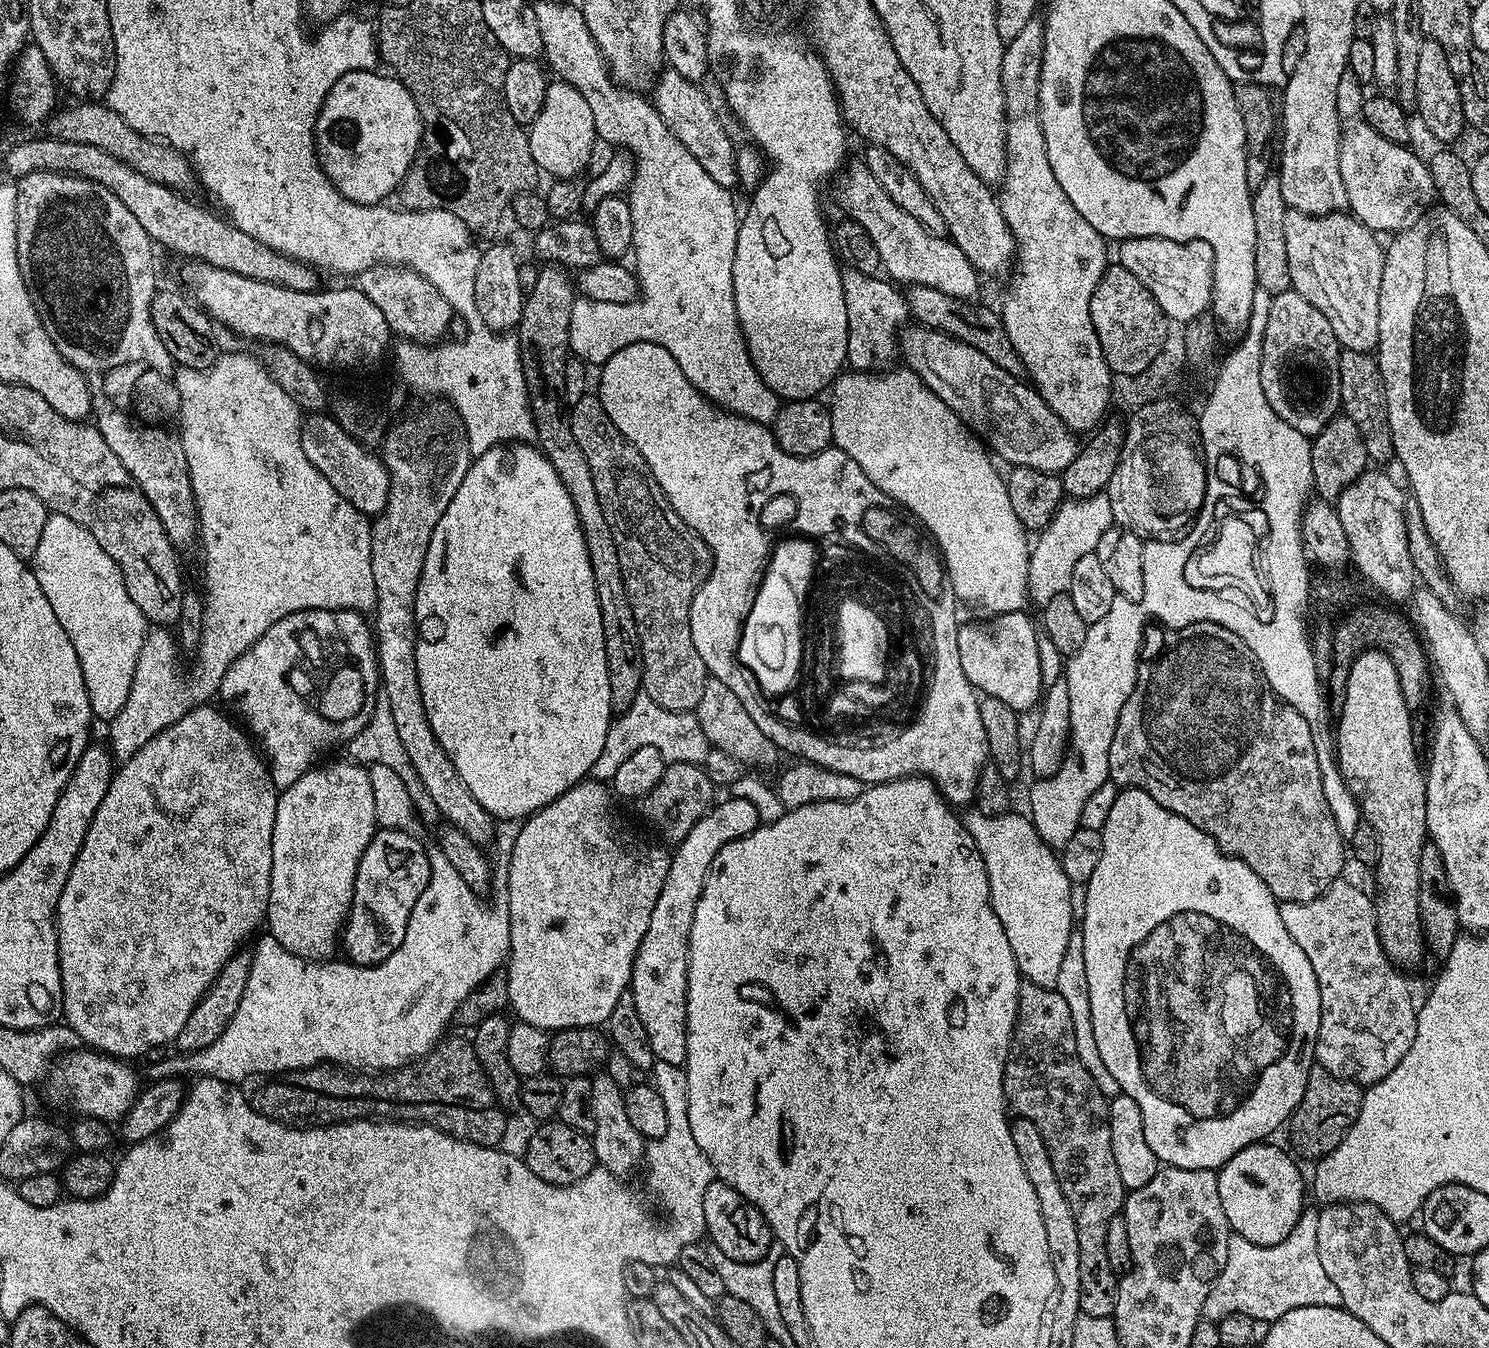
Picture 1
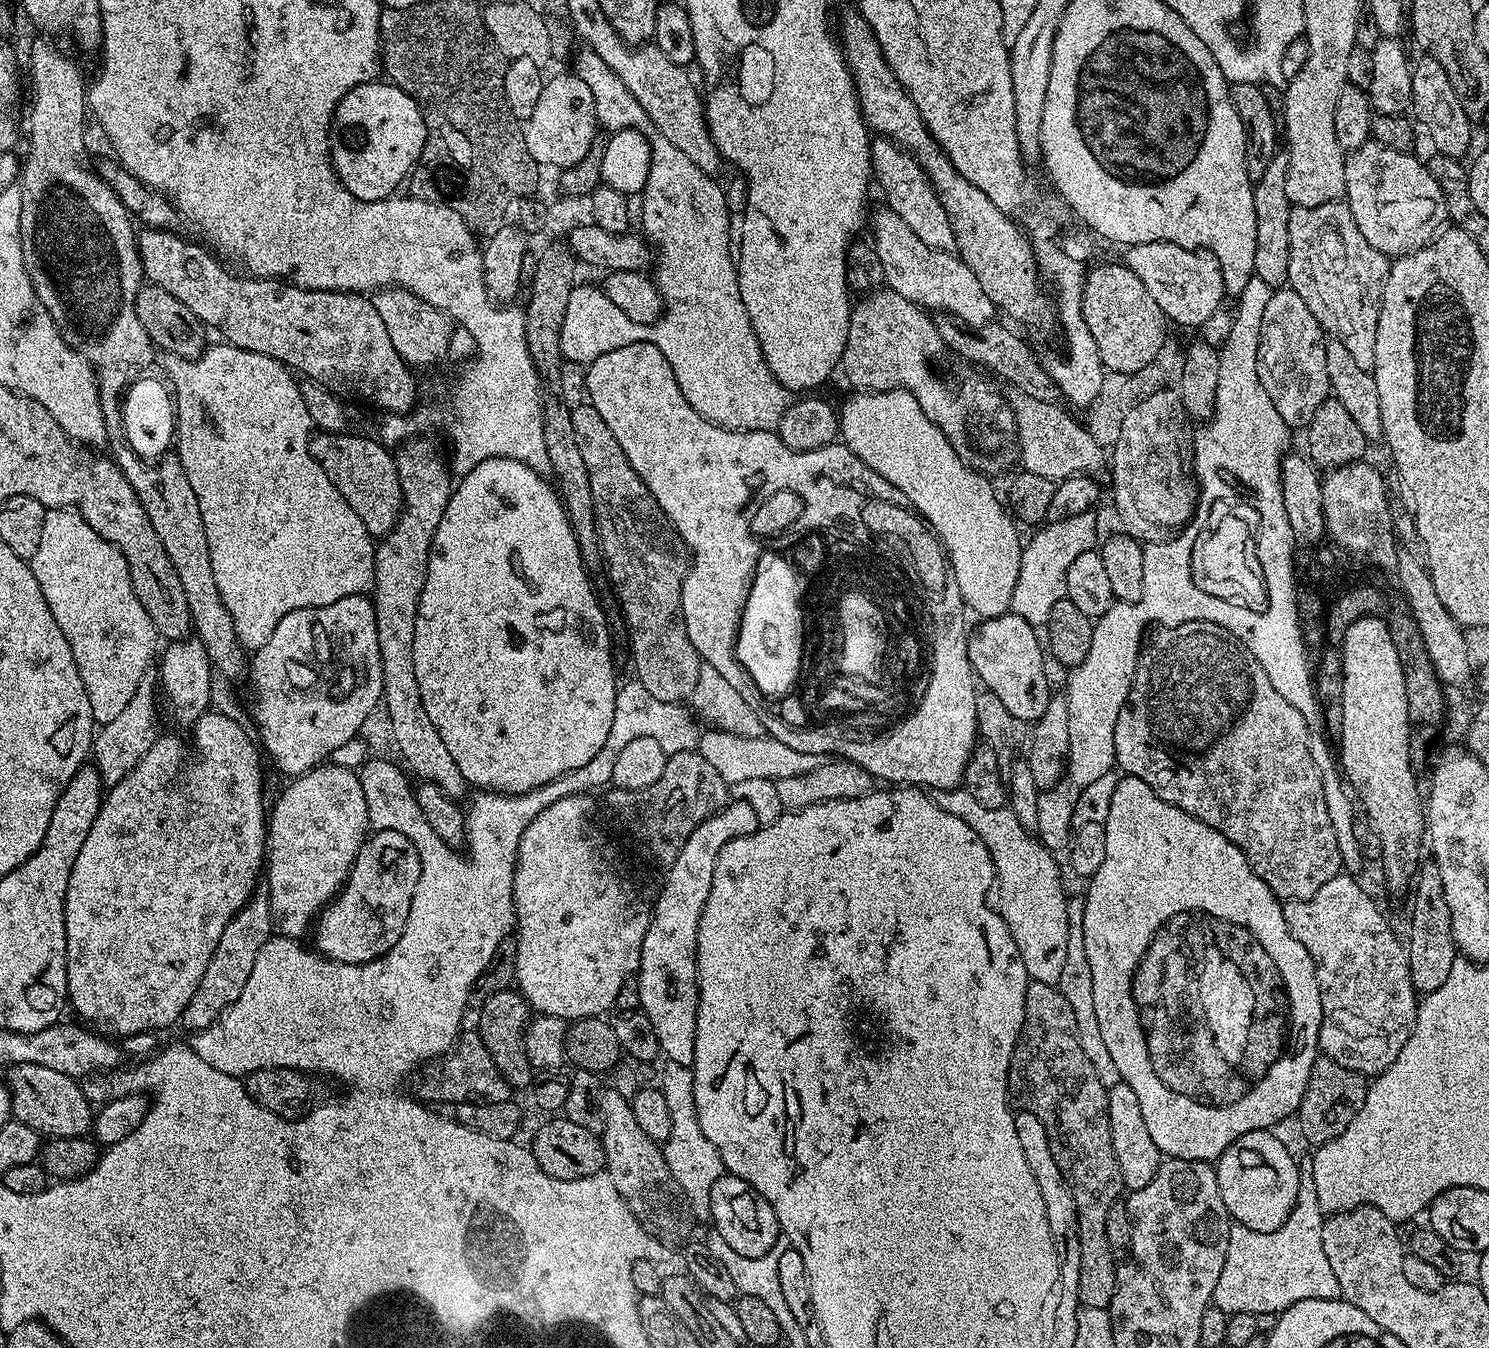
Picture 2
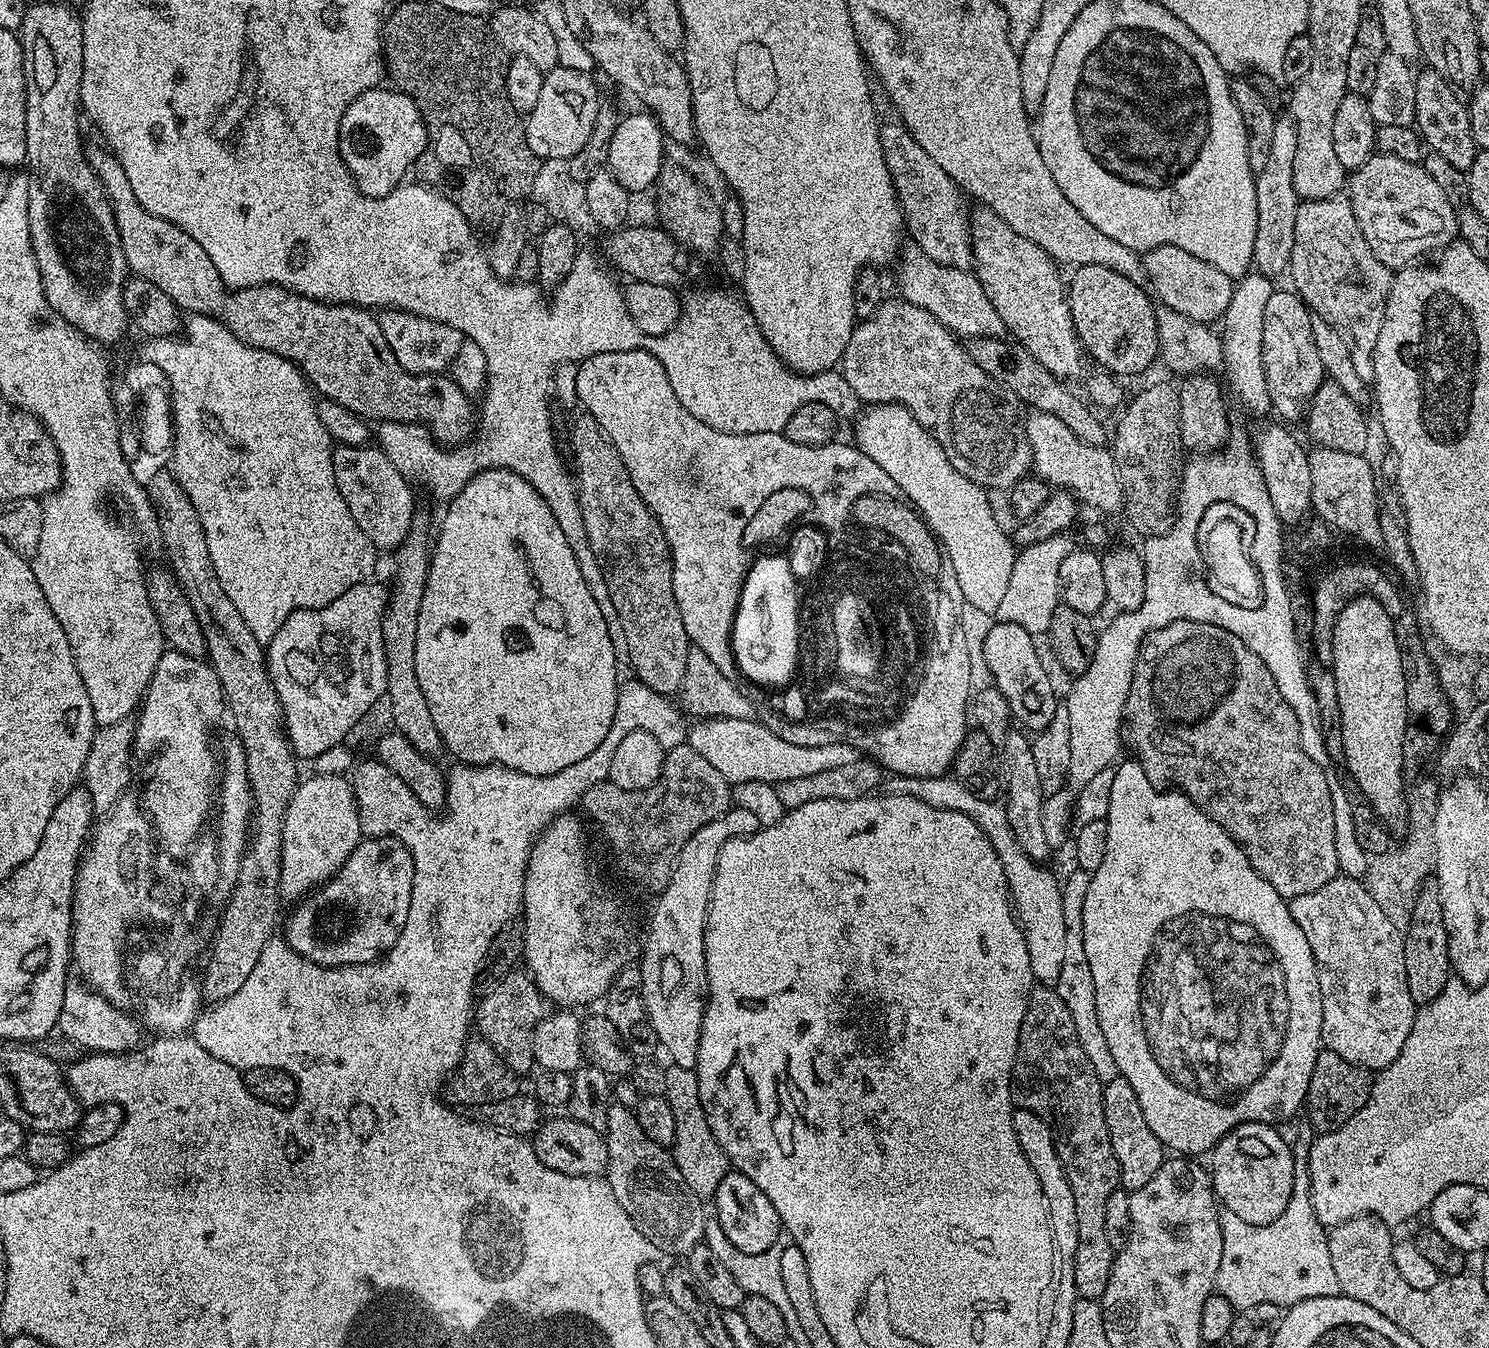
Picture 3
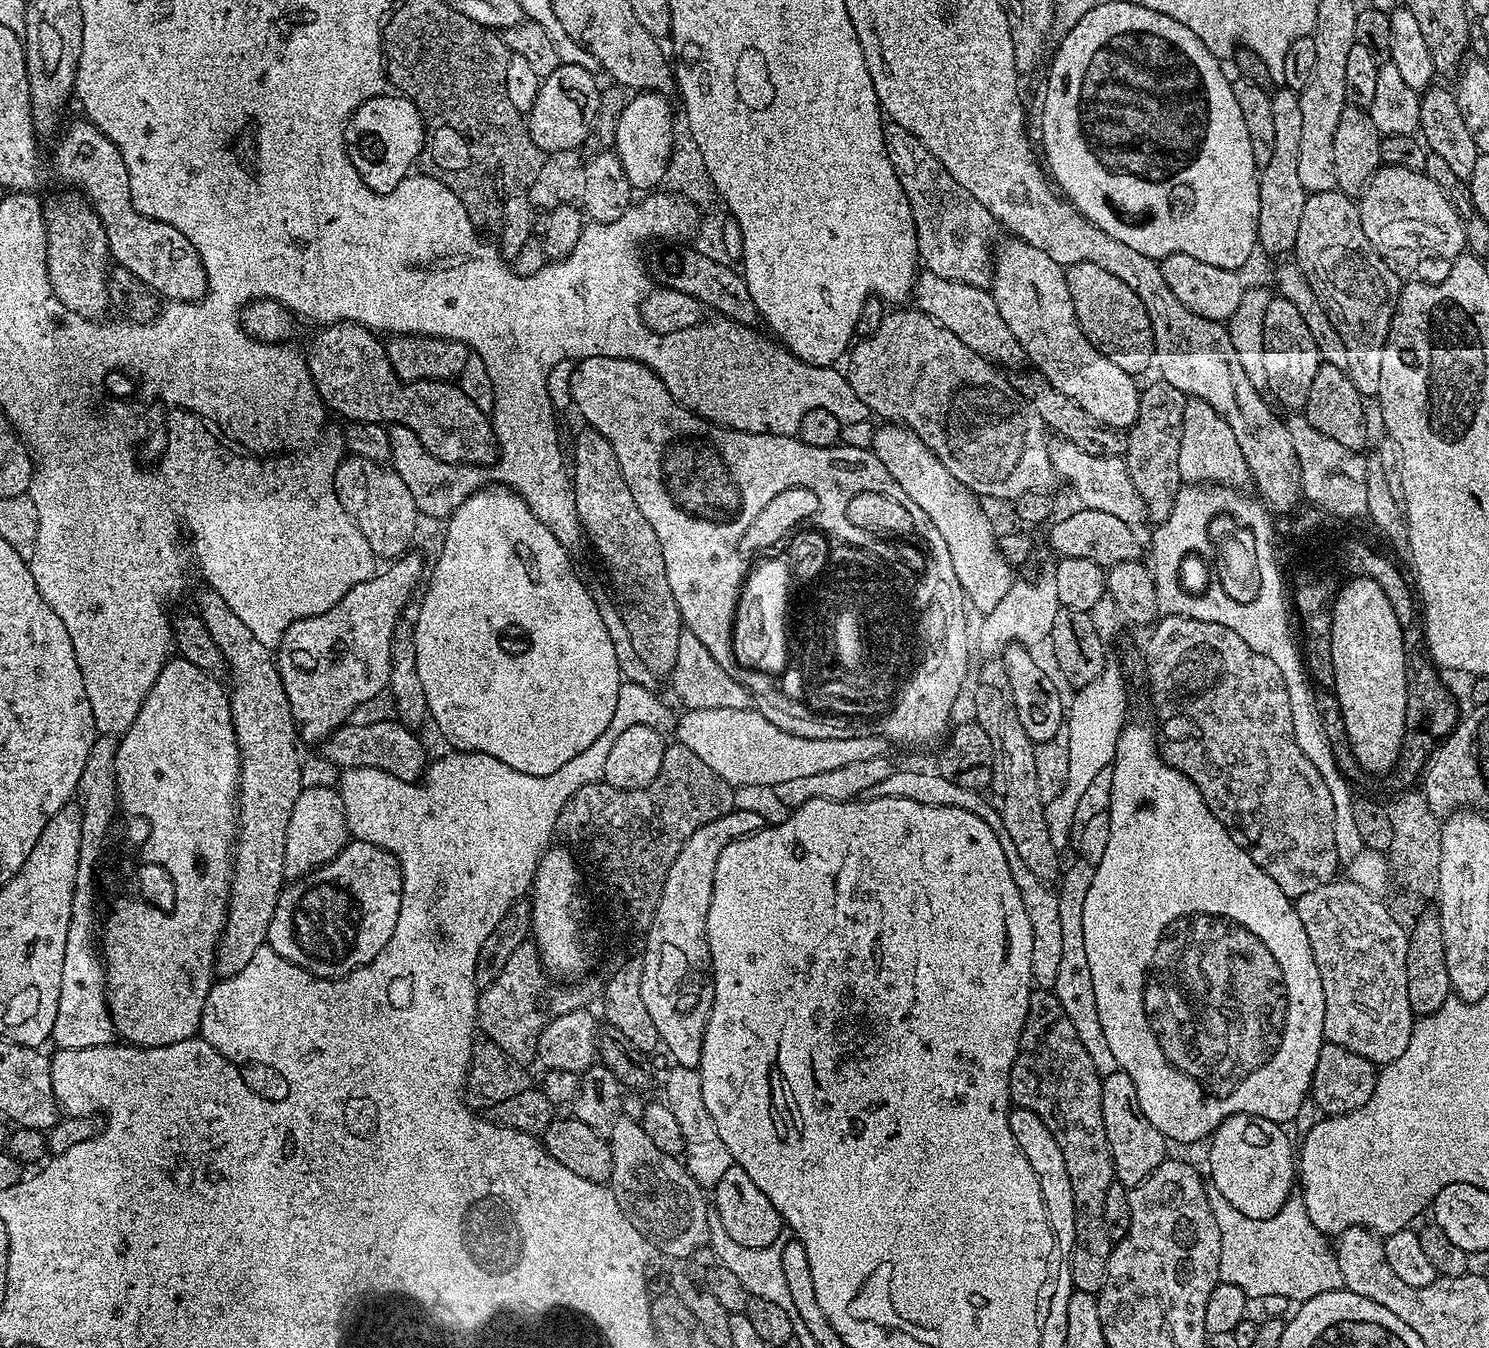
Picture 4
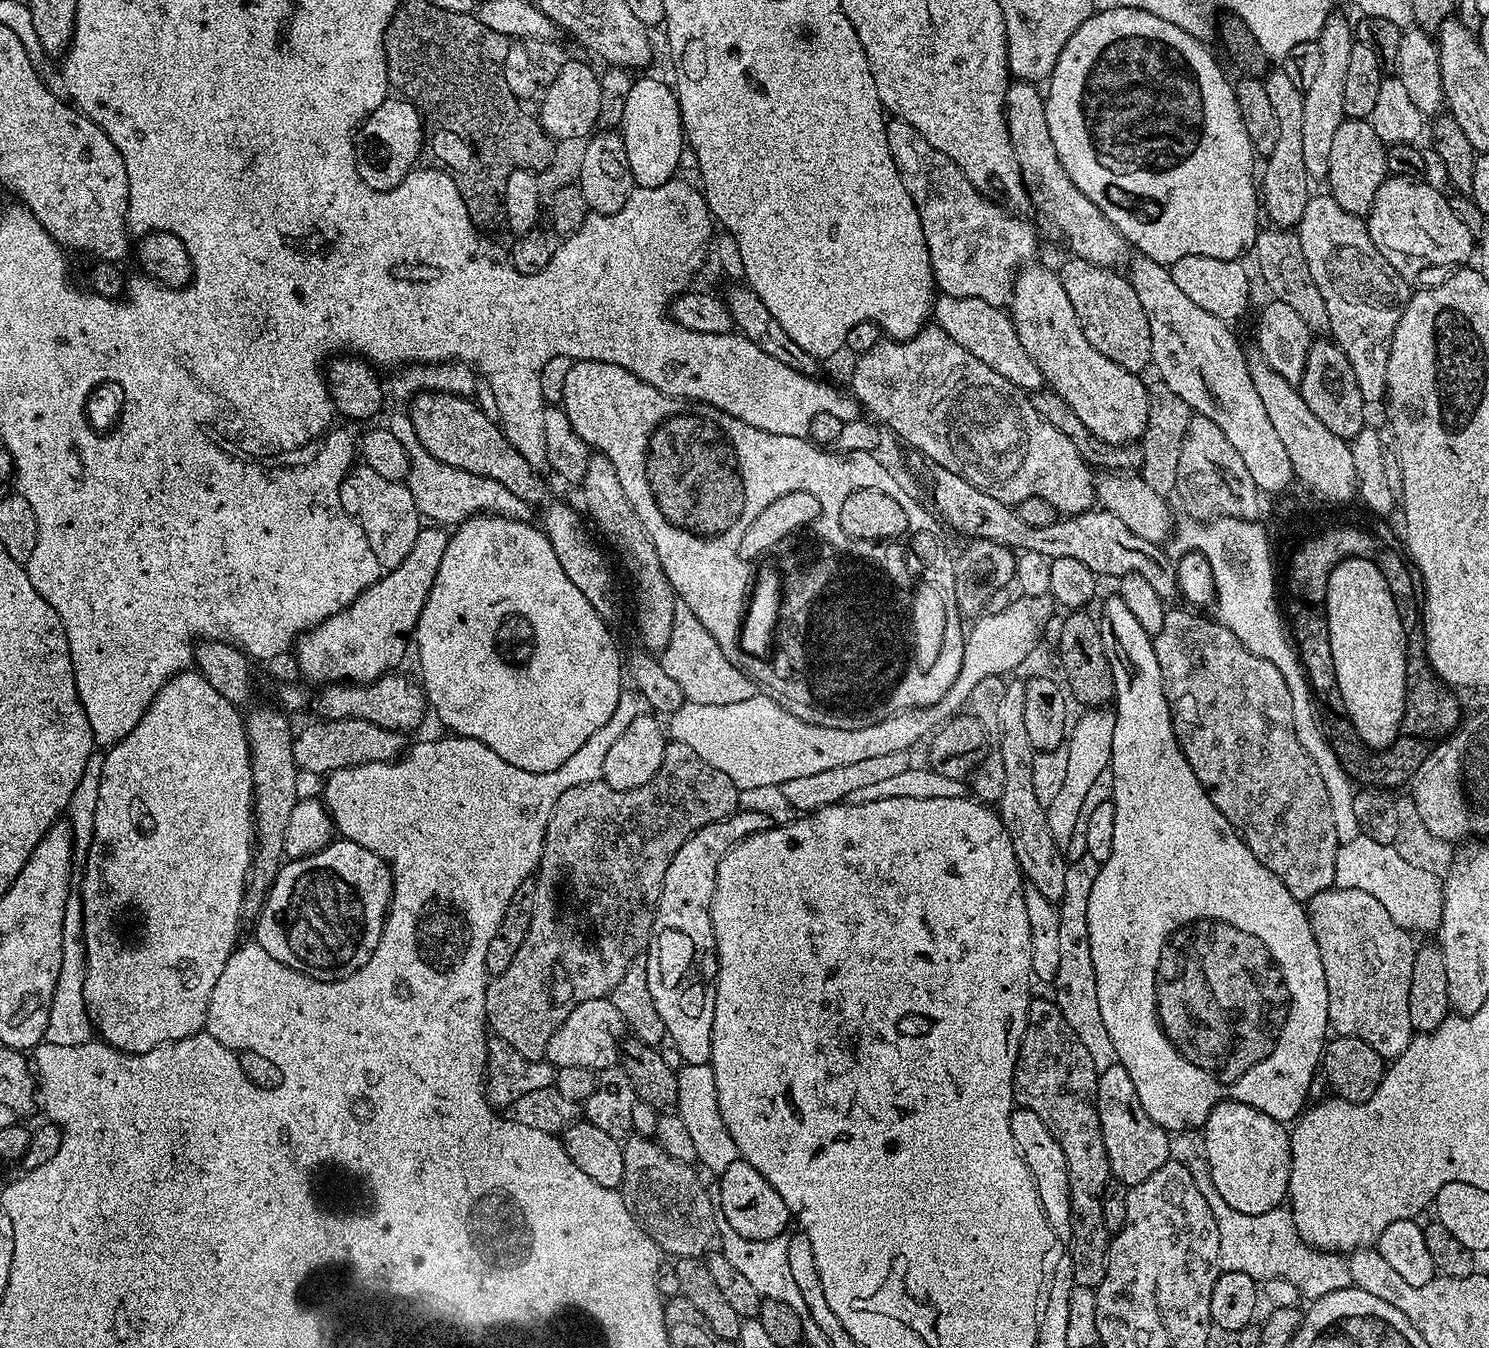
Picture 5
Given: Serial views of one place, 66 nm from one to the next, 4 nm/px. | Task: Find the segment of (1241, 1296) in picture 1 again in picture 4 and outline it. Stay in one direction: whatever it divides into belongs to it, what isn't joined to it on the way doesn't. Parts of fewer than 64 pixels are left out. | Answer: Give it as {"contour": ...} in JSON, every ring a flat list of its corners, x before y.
{"contour":[[1205,1183,1206,1198,1210,1202,1210,1210,1214,1210,1214,1222,1218,1222,1218,1238,1222,1238,1222,1254,1218,1262,1220,1283,1238,1286,1249,1298,1281,1296,1289,1302,1303,1302,1318,1294,1338,1292,1344,1288,1342,1270,1338,1270,1338,1258,1335,1247,1329,1237,1310,1222,1310,1214,1306,1214,1306,1202,1298,1194,1289,1196,1288,1201,1270,1218,1246,1218,1239,1210,1234,1210,1212,1183]]}

